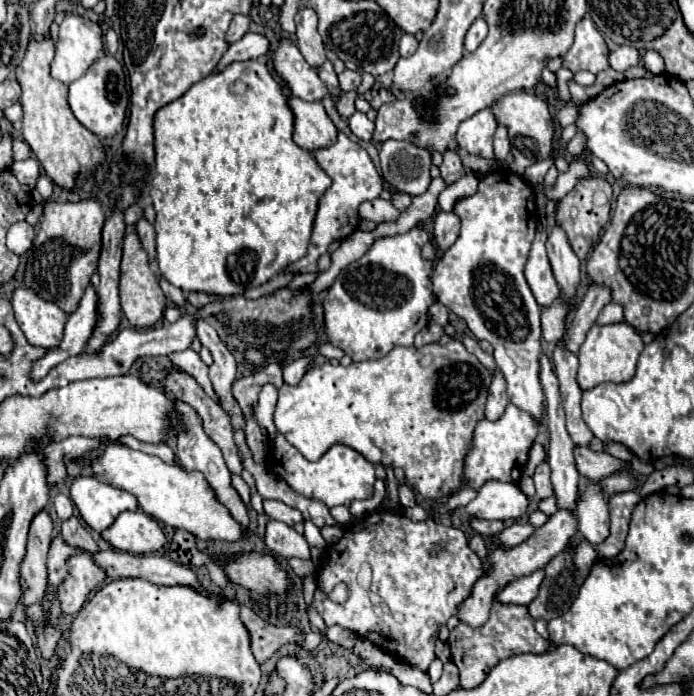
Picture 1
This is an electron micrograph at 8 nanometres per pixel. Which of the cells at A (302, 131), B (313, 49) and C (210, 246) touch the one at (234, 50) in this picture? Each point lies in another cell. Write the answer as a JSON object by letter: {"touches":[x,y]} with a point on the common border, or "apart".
{"A":"apart","B":"apart","C":{"touches":[239,61]}}

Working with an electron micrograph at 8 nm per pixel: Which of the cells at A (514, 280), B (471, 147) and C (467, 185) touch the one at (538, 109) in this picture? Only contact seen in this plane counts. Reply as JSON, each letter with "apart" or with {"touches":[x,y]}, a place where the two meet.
{"A":{"touches":[514,172]},"B":{"touches":[494,116]},"C":"apart"}

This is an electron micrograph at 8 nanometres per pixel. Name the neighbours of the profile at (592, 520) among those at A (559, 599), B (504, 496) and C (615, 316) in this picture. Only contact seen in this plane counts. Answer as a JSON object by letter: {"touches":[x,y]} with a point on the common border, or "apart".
{"A":{"touches":[587,541]},"B":"apart","C":"apart"}

